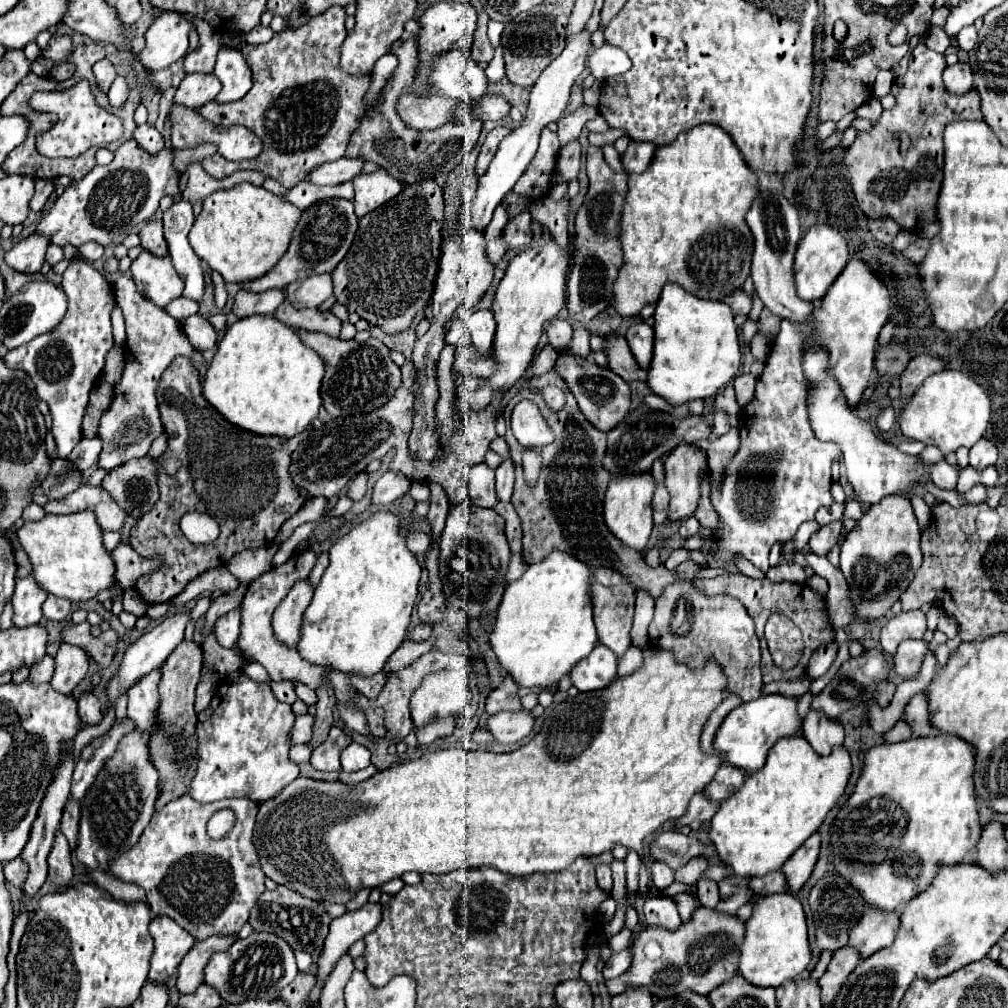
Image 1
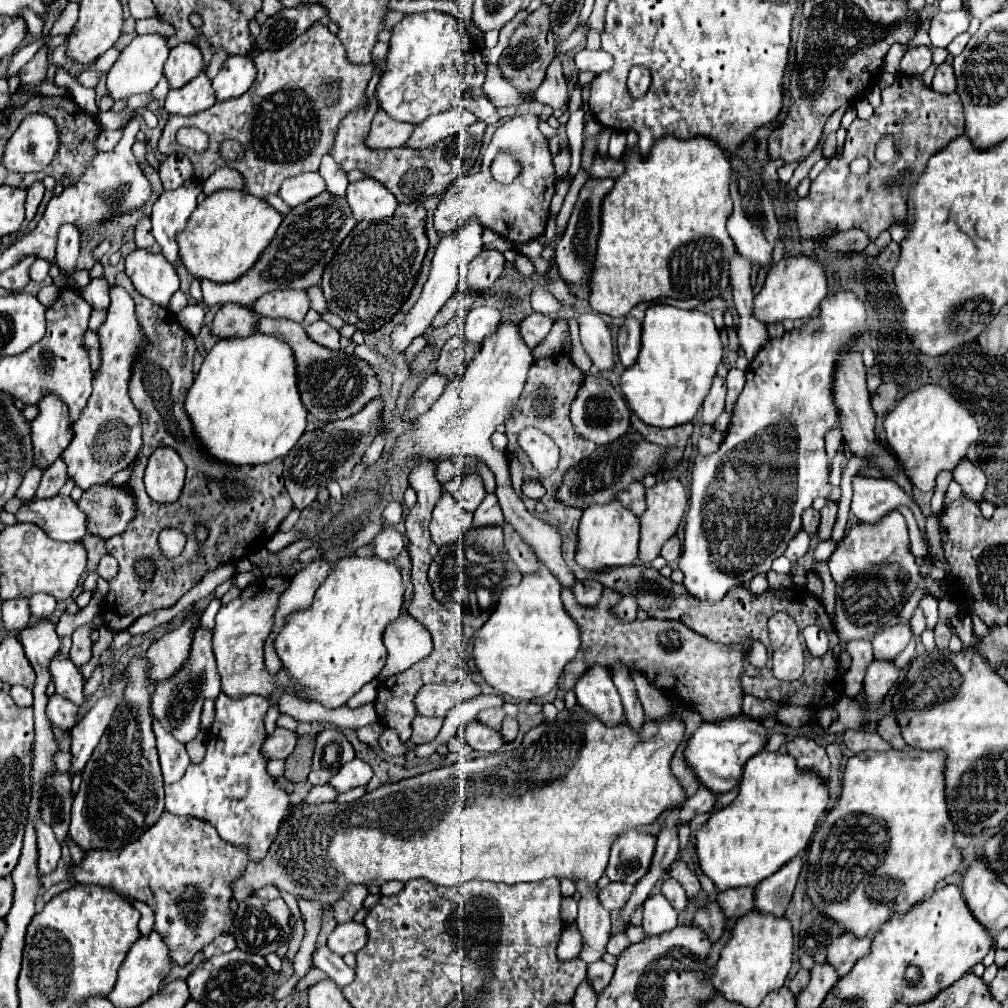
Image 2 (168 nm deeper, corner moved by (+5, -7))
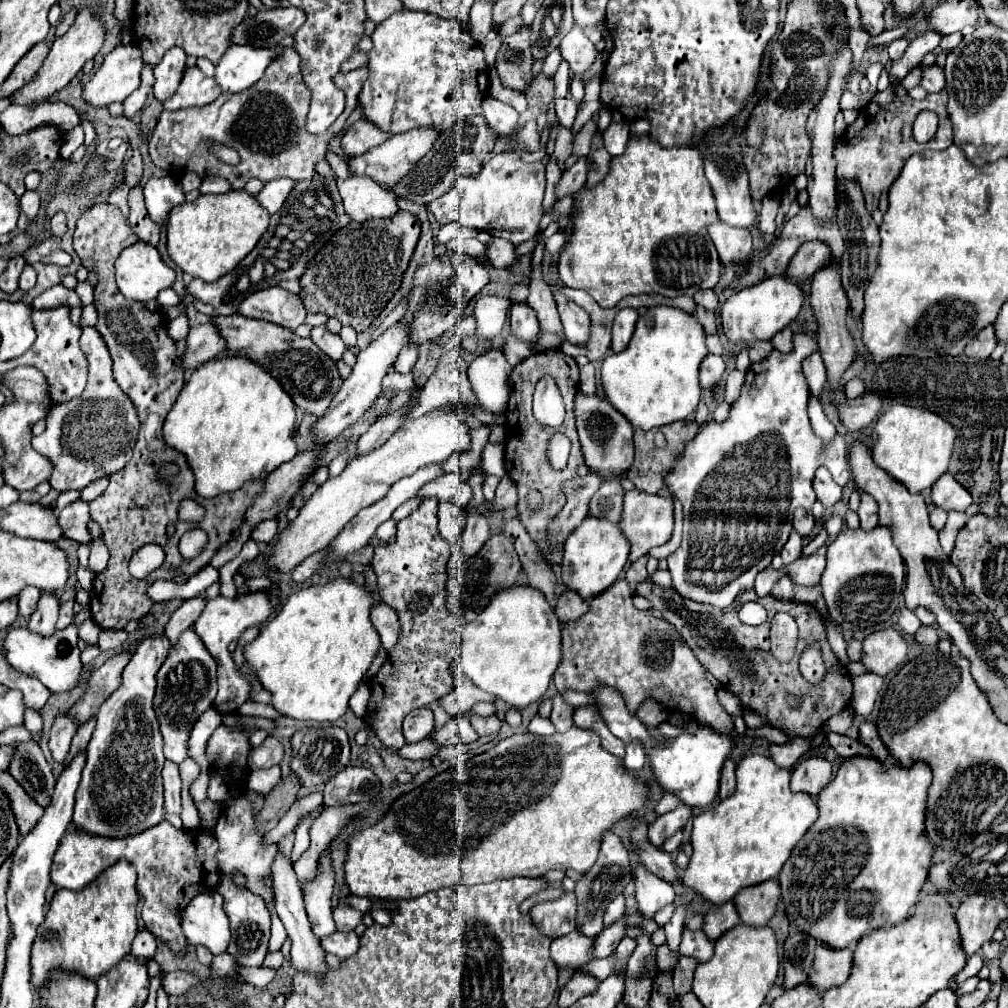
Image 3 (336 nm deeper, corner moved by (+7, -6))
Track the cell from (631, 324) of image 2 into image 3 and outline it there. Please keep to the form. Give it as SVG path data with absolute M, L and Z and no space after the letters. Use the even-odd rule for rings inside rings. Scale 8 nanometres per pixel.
M623 308L621 312L617 312L615 322L613 322L613 352L621 352L623 348L627 348L631 336L633 336L633 328L637 324L637 310L635 308Z

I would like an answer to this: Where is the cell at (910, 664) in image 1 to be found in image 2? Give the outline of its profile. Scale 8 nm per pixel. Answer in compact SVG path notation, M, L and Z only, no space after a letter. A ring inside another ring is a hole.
M873 659L867 667L867 673L865 673L865 701L867 701L867 707L873 709L881 703L883 695L887 695L887 691L897 683L899 675L903 673L903 669L899 669L895 665L895 661L879 661L879 659Z

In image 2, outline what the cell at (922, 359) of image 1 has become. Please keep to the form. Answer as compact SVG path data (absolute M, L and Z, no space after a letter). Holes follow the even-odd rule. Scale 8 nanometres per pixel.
M895 381L883 383L883 385L871 395L871 403L873 403L875 413L877 413L877 415L885 415L887 411L891 411L893 405L895 405L897 393L899 393L899 385L897 385Z

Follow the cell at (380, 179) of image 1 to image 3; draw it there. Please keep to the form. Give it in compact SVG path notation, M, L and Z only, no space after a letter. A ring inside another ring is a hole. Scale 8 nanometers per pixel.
M349 176L345 180L339 178L337 188L347 216L355 222L391 218L397 212L397 196L375 184L375 180L369 176Z

